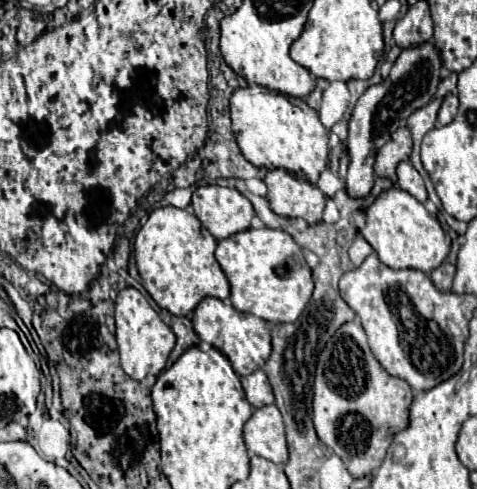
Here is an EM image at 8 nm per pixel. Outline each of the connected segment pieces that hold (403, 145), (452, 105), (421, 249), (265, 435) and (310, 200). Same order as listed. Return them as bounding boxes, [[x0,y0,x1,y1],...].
[[376,127,412,181],[438,93,458,125],[360,187,450,273],[244,405,288,463],[264,169,326,225]]

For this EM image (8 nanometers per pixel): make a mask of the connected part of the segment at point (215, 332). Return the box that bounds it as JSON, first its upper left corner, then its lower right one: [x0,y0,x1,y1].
[192,297,272,377]

